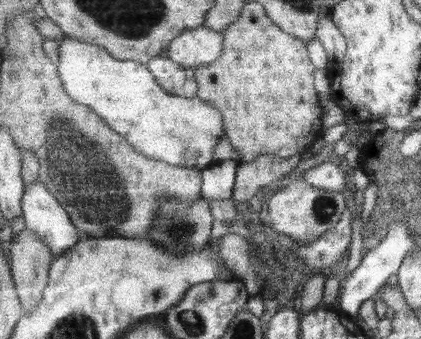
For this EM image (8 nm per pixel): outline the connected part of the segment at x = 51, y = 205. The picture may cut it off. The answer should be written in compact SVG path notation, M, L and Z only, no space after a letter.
M41 180L26 185L23 200L25 226L50 247L51 255L58 257L80 242L68 211Z

